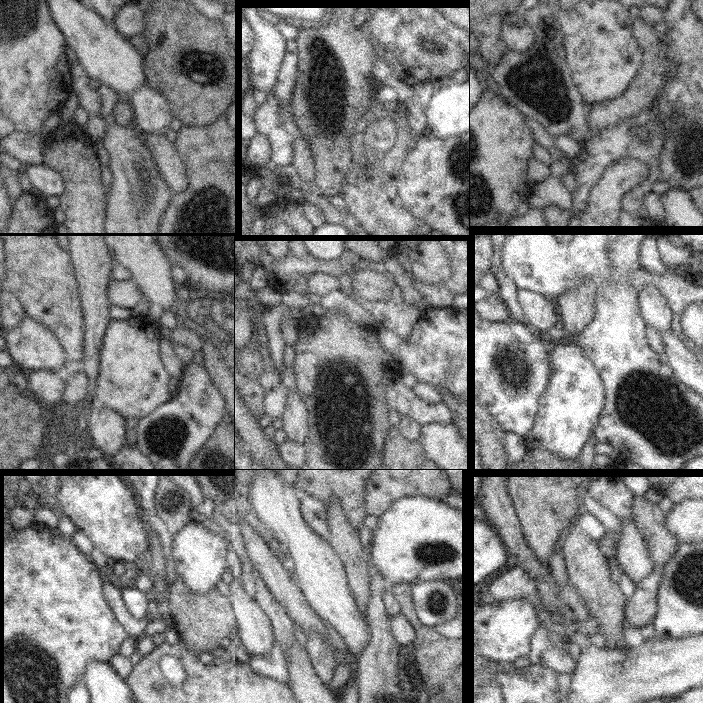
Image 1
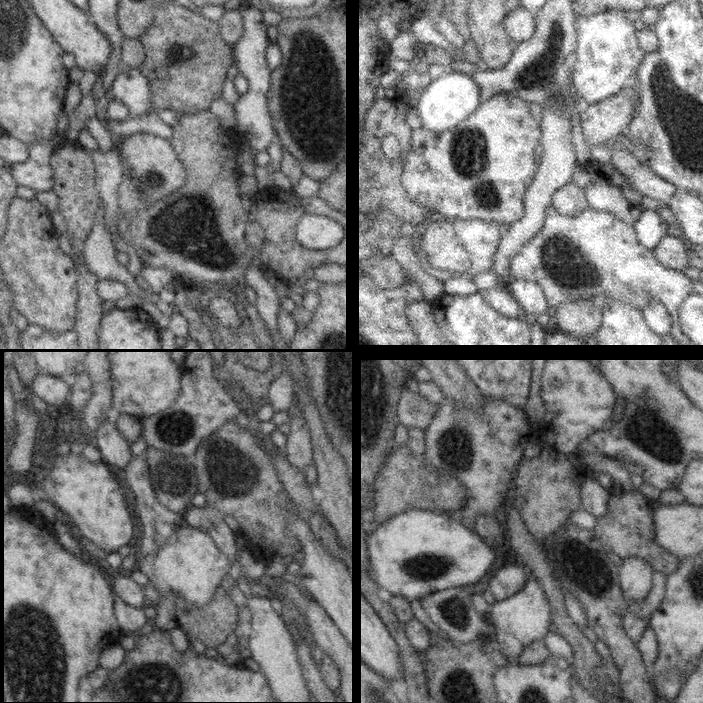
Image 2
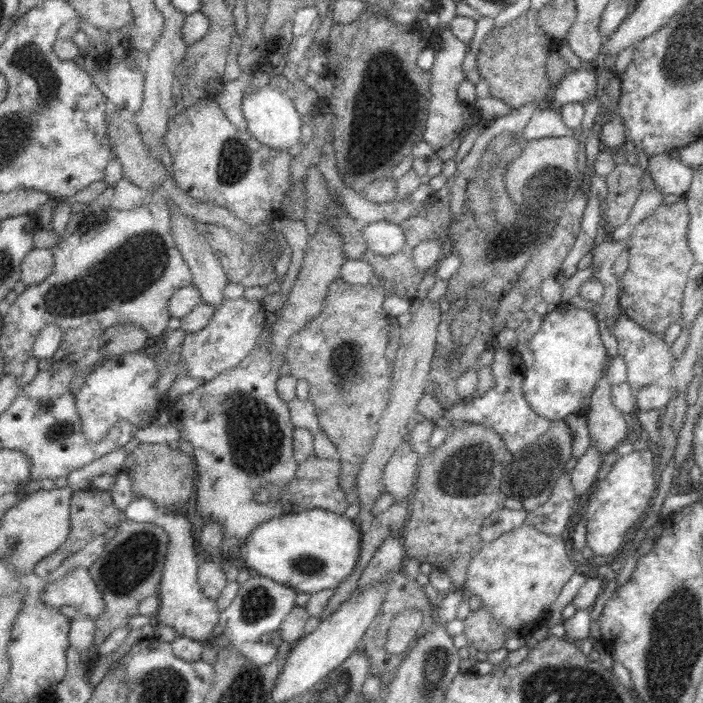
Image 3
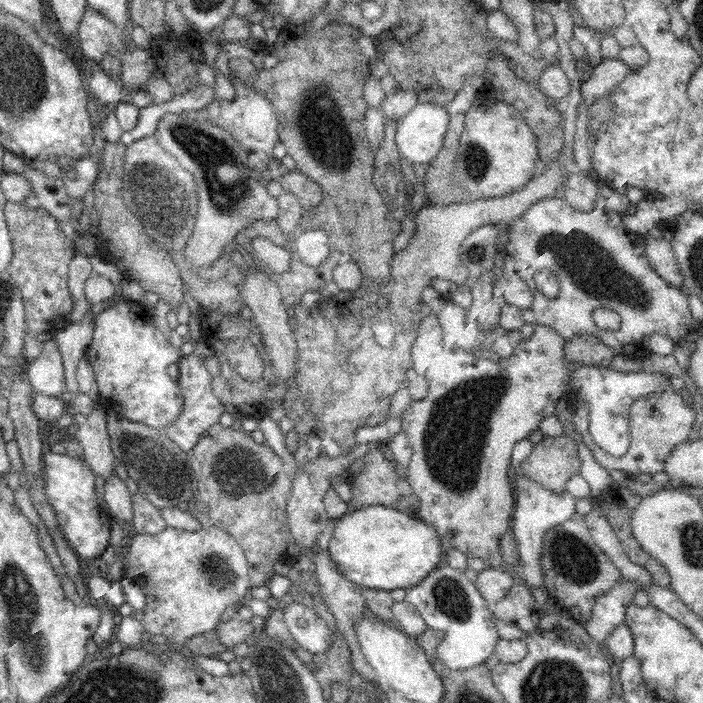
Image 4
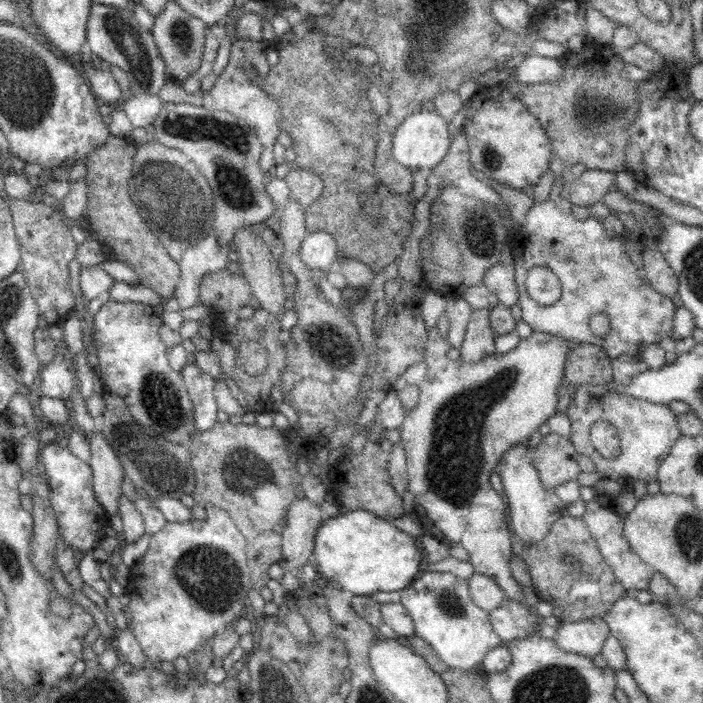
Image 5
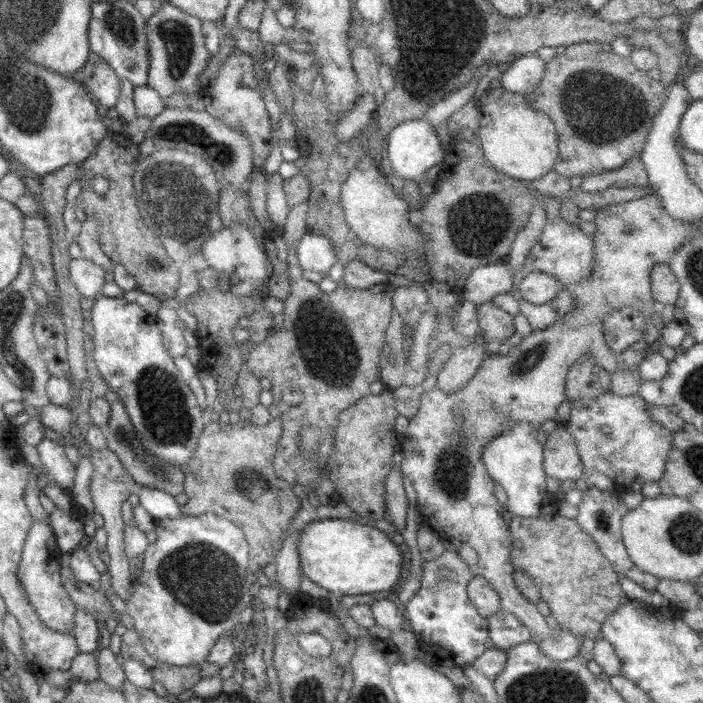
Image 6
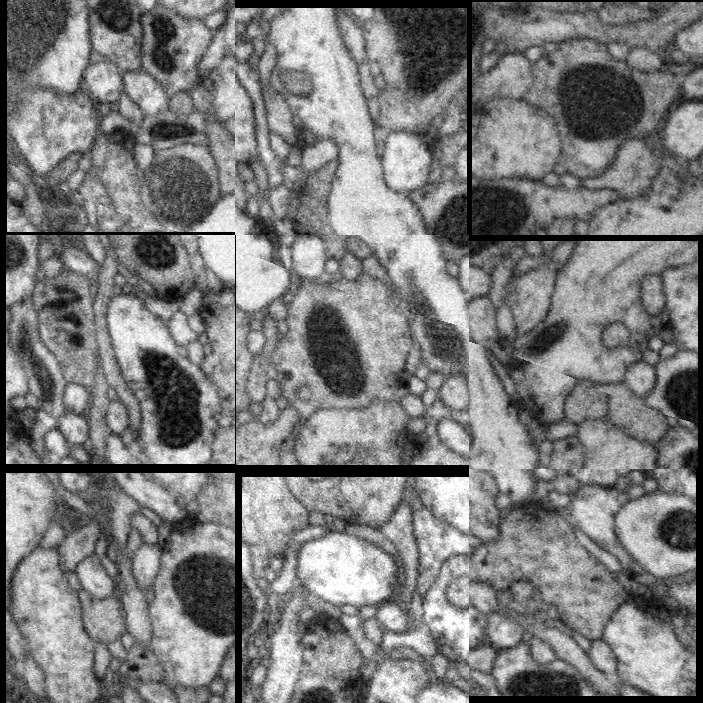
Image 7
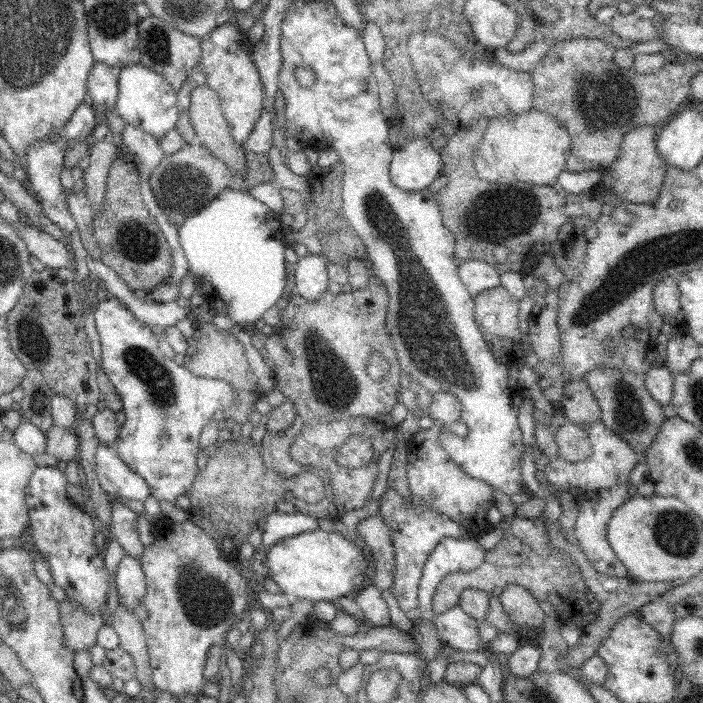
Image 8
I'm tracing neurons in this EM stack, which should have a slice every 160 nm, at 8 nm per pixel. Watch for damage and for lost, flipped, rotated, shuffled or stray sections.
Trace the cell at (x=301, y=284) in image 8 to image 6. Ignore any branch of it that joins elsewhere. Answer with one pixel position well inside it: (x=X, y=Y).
(x=316, y=254)

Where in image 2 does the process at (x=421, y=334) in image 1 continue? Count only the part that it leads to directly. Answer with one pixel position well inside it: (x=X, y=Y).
(x=500, y=364)

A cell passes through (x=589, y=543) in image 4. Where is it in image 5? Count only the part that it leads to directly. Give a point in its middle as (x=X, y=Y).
(x=567, y=572)

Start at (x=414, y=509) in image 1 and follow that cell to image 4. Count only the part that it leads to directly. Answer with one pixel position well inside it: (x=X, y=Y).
(x=375, y=547)

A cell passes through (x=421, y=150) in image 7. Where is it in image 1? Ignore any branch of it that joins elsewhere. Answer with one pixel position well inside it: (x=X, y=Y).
(x=454, y=109)

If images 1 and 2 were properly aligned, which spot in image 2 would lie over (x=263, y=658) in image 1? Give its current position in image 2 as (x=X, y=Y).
(x=274, y=656)

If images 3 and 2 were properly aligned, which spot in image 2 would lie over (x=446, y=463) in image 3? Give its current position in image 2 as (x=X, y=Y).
(x=260, y=461)

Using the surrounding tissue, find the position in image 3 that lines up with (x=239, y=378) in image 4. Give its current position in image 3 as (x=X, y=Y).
(x=459, y=375)

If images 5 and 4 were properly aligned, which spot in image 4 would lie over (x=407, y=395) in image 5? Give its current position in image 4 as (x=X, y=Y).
(x=411, y=392)

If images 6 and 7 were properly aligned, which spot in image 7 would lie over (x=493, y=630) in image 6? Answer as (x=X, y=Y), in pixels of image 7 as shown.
(x=493, y=625)

